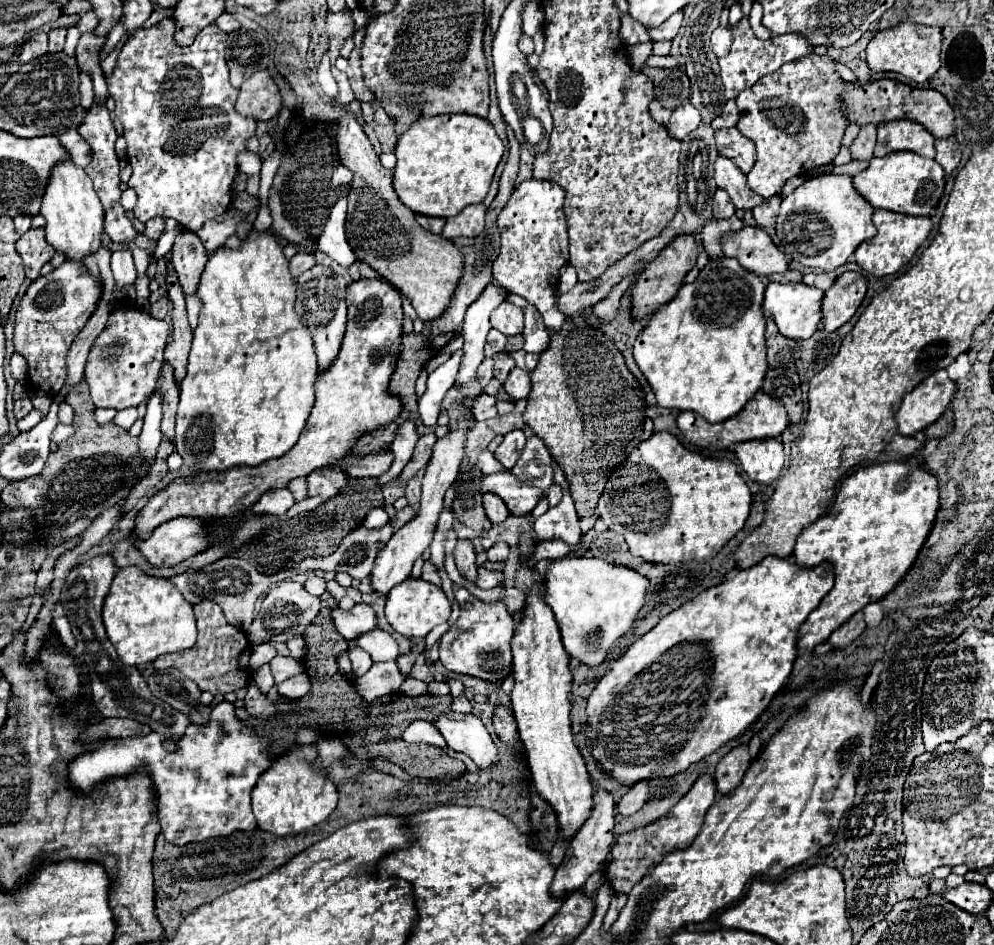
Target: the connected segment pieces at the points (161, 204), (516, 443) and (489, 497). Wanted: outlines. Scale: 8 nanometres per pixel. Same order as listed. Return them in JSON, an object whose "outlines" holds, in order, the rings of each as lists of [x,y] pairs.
{"outlines":[[[[162,19],[160,23],[152,25],[150,29],[138,29],[130,41],[126,41],[126,47],[122,47],[120,55],[118,55],[118,63],[112,71],[112,75],[108,77],[108,91],[110,95],[116,99],[116,119],[124,125],[124,139],[128,143],[128,163],[132,165],[132,177],[128,181],[130,187],[136,189],[138,195],[138,203],[134,207],[134,215],[136,219],[140,219],[142,223],[146,223],[148,219],[154,217],[172,217],[176,219],[184,229],[188,231],[200,231],[202,223],[216,219],[220,215],[224,215],[232,203],[232,181],[238,175],[238,155],[248,151],[246,143],[250,137],[256,135],[256,121],[244,115],[238,115],[238,111],[234,111],[234,103],[238,99],[238,89],[234,89],[230,85],[228,79],[228,67],[226,67],[226,57],[224,57],[224,47],[226,47],[226,33],[220,31],[214,23],[204,27],[198,37],[194,39],[194,43],[190,47],[178,47],[174,43],[174,19]]],[[[514,429],[504,435],[504,441],[494,451],[494,455],[506,469],[512,469],[524,451],[524,445],[526,445],[526,433],[522,429]]],[[[486,493],[486,495],[484,495],[484,509],[486,509],[488,519],[490,519],[494,525],[502,523],[502,521],[510,515],[510,511],[508,511],[508,507],[502,503],[502,499],[496,497],[496,495],[492,495],[492,493]]]]}

